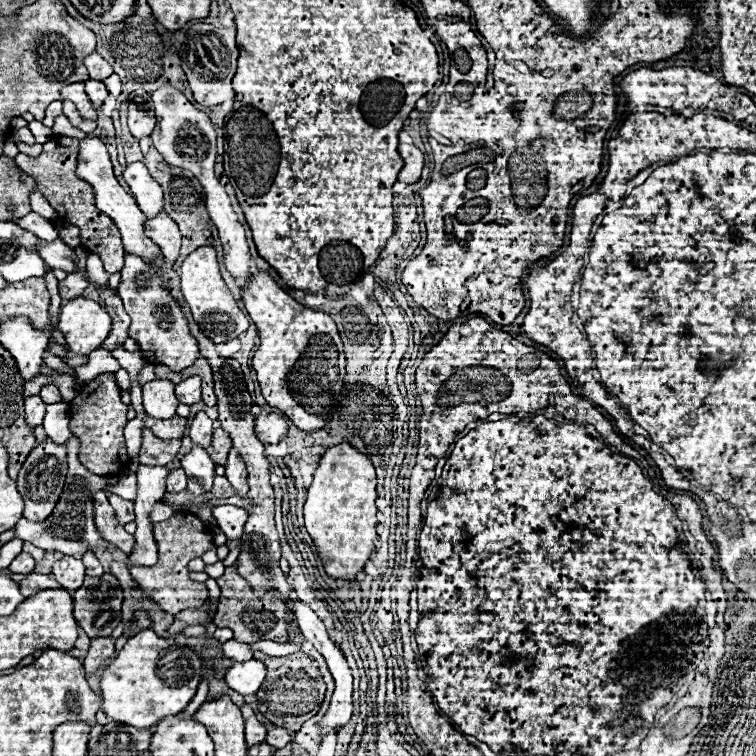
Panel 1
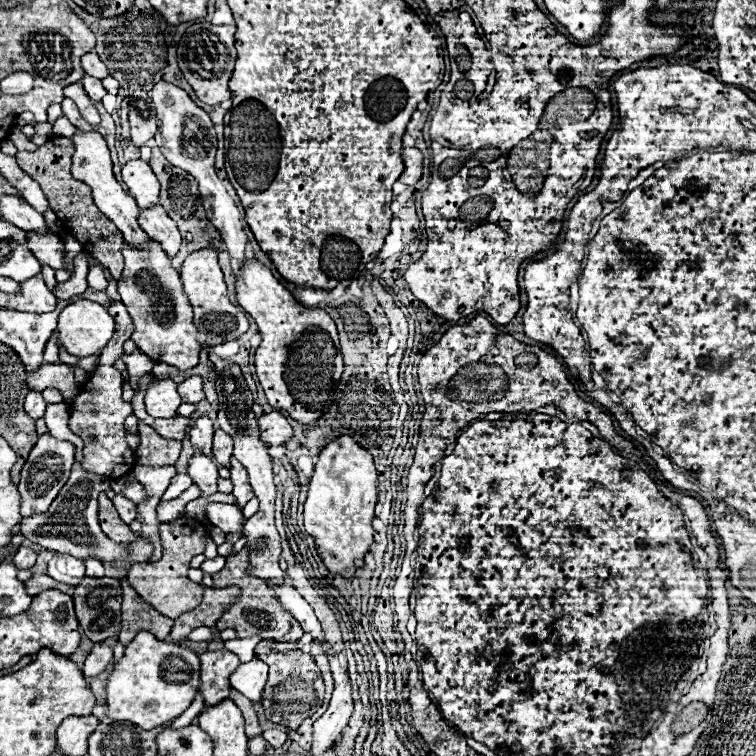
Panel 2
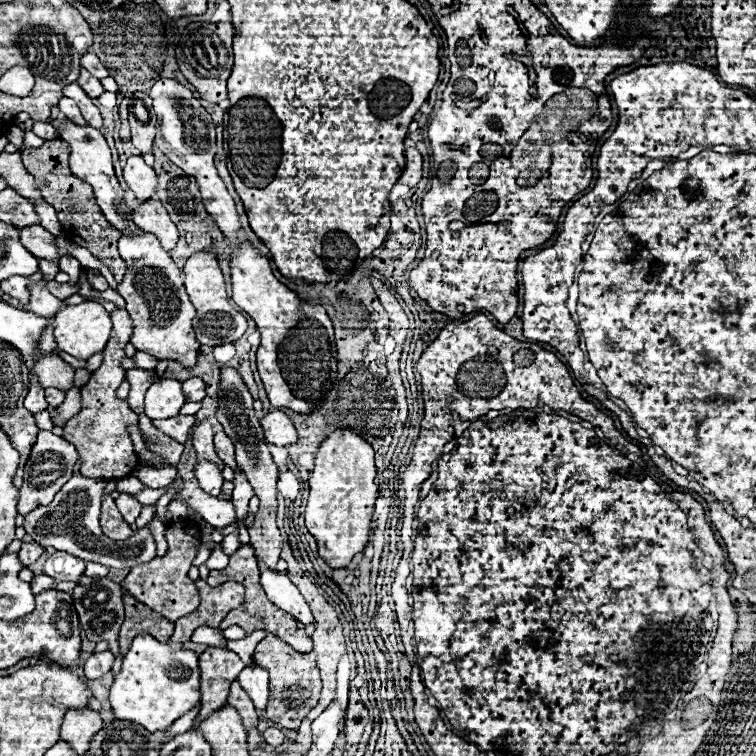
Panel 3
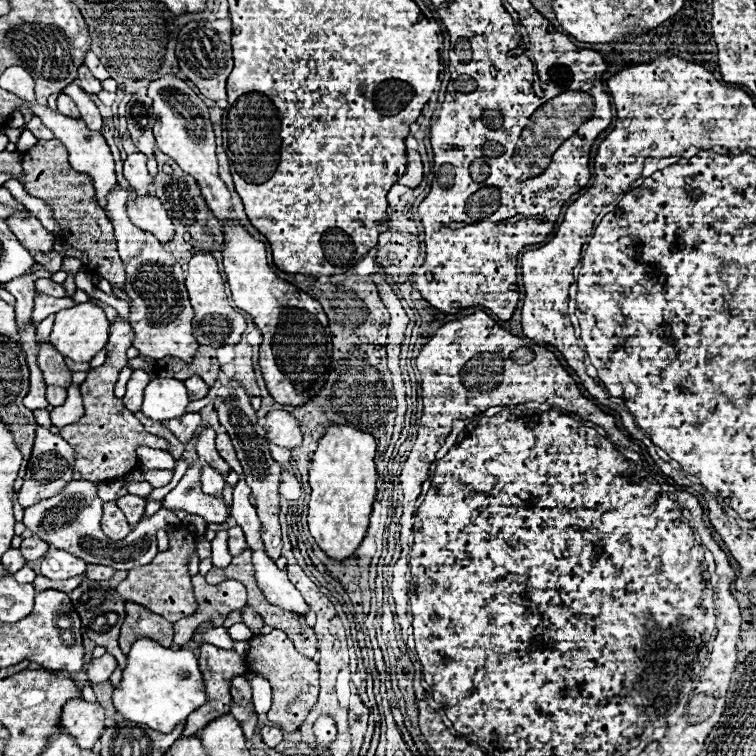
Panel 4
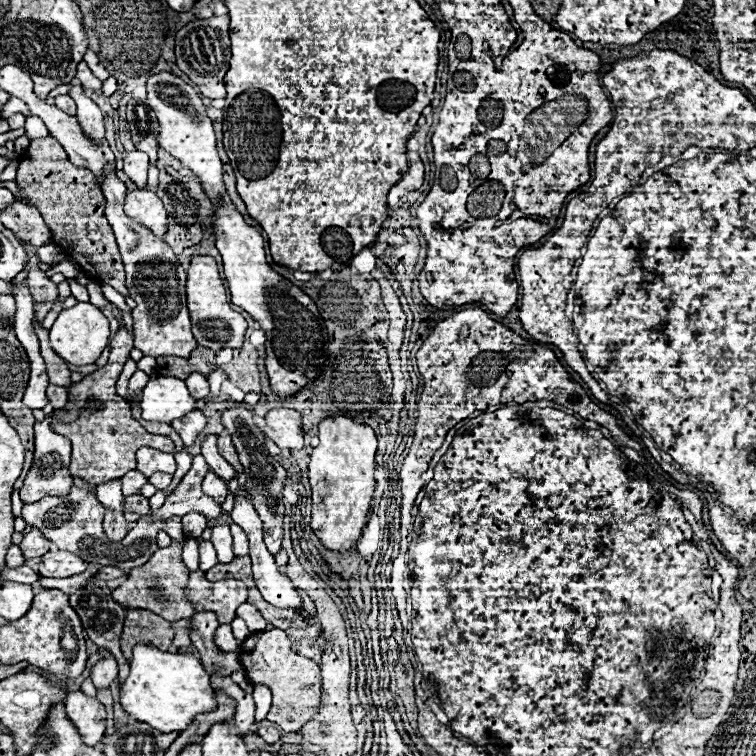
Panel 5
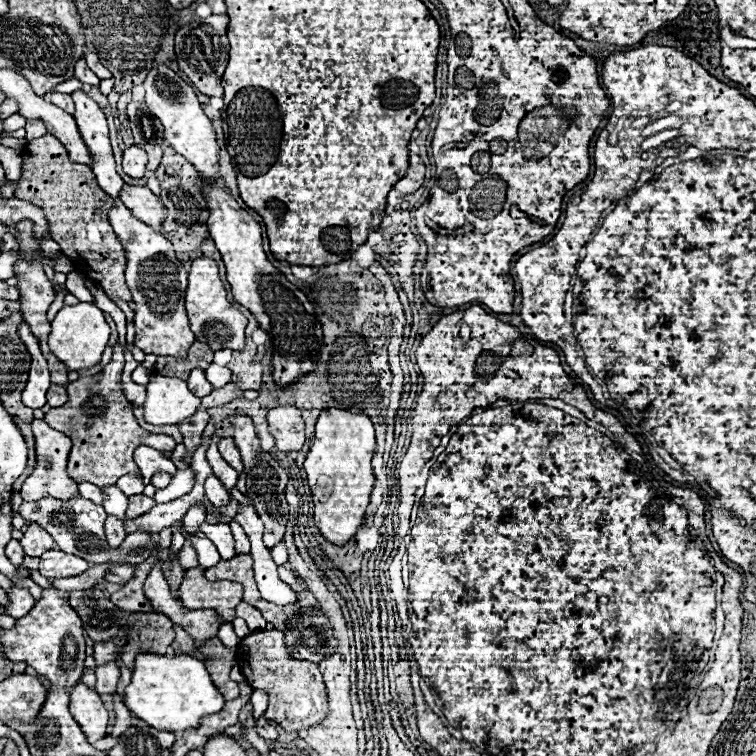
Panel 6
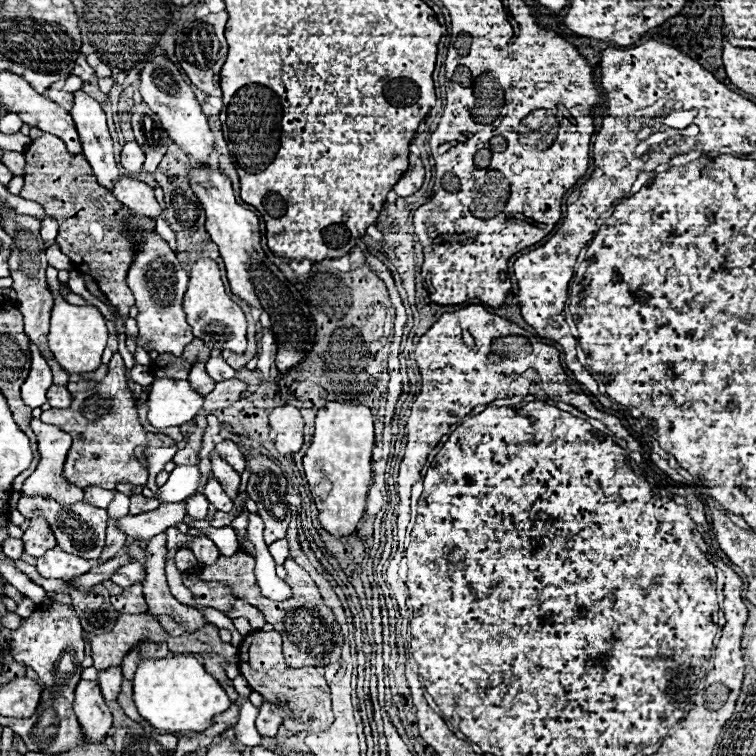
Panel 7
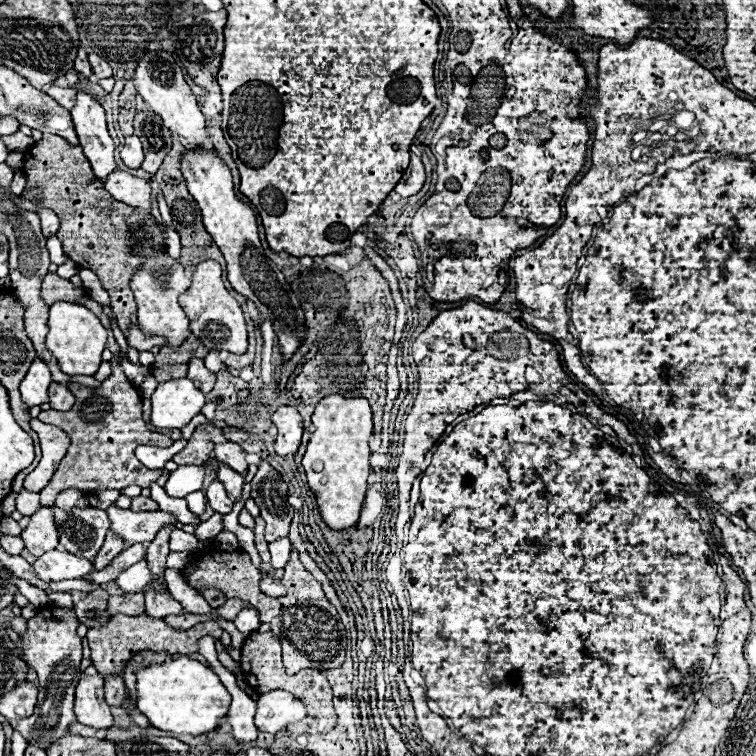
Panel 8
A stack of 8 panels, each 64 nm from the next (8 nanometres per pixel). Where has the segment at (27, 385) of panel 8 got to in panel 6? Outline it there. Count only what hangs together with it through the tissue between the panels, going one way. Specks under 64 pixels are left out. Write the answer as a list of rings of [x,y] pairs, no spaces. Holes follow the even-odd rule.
[[[26,322],[20,324],[20,338],[26,344],[30,356],[32,356],[32,366],[30,366],[30,376],[26,382],[26,388],[22,392],[22,402],[28,408],[42,408],[46,404],[46,392],[50,382],[50,372],[46,366],[46,360],[40,352],[38,340],[30,334],[30,328]]]

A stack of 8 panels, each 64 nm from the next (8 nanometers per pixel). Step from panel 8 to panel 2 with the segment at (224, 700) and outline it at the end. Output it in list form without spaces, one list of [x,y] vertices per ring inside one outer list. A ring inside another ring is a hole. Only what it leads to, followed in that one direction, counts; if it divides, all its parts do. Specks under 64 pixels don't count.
[[[142,630],[126,646],[124,656],[112,668],[112,674],[108,678],[106,692],[110,718],[138,724],[144,730],[154,730],[158,726],[170,724],[192,704],[192,700],[198,694],[198,684],[200,684],[198,654],[180,644],[156,640],[154,634]]]

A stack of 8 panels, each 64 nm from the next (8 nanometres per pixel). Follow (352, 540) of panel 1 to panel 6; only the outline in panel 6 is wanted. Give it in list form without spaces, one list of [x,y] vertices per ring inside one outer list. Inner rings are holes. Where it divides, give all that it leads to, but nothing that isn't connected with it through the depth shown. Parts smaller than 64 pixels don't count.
[[[326,408],[322,410],[322,414],[318,416],[316,422],[316,440],[304,460],[304,470],[308,474],[308,484],[312,490],[312,498],[314,498],[314,520],[318,530],[322,532],[322,536],[328,542],[334,544],[346,544],[348,540],[354,538],[358,526],[364,520],[364,512],[370,500],[370,492],[374,486],[374,474],[372,474],[372,454],[376,448],[376,440],[374,440],[374,428],[370,422],[370,416],[364,412],[350,412],[350,410],[342,410],[342,408]]]

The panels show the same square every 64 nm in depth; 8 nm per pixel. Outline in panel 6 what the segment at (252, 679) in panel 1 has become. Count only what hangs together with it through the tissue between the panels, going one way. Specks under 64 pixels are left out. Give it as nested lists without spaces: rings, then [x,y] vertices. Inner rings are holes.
[[[254,690],[254,692],[252,692],[250,702],[252,702],[252,706],[254,706],[254,718],[258,720],[258,718],[266,712],[266,706],[268,706],[266,692],[262,692],[262,690]]]

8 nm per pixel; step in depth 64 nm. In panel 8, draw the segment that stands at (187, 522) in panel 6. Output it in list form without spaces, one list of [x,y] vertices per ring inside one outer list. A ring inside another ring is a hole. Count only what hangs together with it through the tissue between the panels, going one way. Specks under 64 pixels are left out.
[[[196,490],[196,492],[190,492],[188,496],[186,496],[186,502],[188,502],[188,508],[190,508],[190,512],[192,514],[202,514],[204,512],[204,492],[202,490]]]

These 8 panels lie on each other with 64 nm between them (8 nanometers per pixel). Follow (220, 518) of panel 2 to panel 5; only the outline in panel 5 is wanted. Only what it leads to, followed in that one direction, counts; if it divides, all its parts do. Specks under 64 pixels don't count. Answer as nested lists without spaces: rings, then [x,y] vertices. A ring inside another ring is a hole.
[[[196,454],[189,472],[182,478],[176,492],[166,498],[164,506],[152,510],[150,516],[164,520],[164,522],[172,516],[182,518],[188,512],[200,512],[206,518],[218,518],[222,514],[220,504],[216,504],[212,498],[208,498],[201,488],[202,478],[208,470],[210,470],[210,466],[204,462],[202,454]]]

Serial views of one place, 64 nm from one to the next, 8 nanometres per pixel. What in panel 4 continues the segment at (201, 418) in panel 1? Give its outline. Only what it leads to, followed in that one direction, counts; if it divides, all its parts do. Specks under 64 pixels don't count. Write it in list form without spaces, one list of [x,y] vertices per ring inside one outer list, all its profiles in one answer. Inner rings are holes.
[[[202,428],[202,430],[200,430],[200,438],[198,438],[198,444],[196,444],[198,456],[200,456],[208,466],[212,466],[214,470],[218,470],[222,476],[228,476],[230,466],[216,454],[214,438],[216,438],[216,432],[214,432],[212,428]]]

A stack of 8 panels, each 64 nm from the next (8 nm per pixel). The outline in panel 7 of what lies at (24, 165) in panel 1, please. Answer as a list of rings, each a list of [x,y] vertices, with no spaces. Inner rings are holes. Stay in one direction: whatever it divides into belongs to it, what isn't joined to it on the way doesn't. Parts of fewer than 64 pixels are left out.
[[[44,132],[26,148],[24,158],[26,170],[20,196],[38,202],[46,210],[46,214],[58,220],[60,230],[56,242],[60,244],[60,250],[68,258],[72,258],[72,266],[78,274],[94,276],[122,322],[126,322],[128,310],[134,306],[134,296],[126,286],[126,274],[128,266],[132,266],[132,254],[136,254],[136,250],[132,250],[132,242],[136,242],[136,236],[124,232],[122,228],[124,224],[128,224],[140,228],[142,232],[156,232],[156,224],[124,208],[110,194],[110,190],[104,190],[104,186],[96,182],[88,160],[82,154],[70,154],[60,138]]]

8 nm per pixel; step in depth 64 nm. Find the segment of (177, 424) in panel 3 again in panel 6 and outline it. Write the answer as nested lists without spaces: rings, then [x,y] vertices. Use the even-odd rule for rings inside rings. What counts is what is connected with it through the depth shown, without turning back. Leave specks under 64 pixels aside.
[[[198,410],[196,416],[192,416],[190,420],[184,420],[180,428],[180,432],[184,434],[184,446],[188,450],[188,454],[192,454],[198,446],[200,446],[200,440],[202,440],[202,430],[206,428],[206,422],[208,422],[208,414],[204,410]]]

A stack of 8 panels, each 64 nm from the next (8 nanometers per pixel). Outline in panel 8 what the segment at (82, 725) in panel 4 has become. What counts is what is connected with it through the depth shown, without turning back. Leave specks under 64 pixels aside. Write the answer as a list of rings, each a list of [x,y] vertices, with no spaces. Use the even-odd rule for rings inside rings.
[[[82,674],[80,682],[76,686],[74,714],[80,724],[92,726],[92,728],[110,728],[112,726],[110,706],[104,700],[104,678],[100,674],[96,674],[96,676]]]

